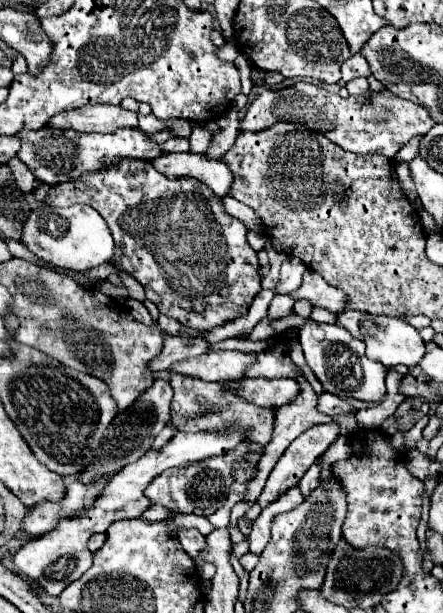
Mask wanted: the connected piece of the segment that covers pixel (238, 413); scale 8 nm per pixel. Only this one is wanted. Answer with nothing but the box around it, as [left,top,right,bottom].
[170,372,274,446]

